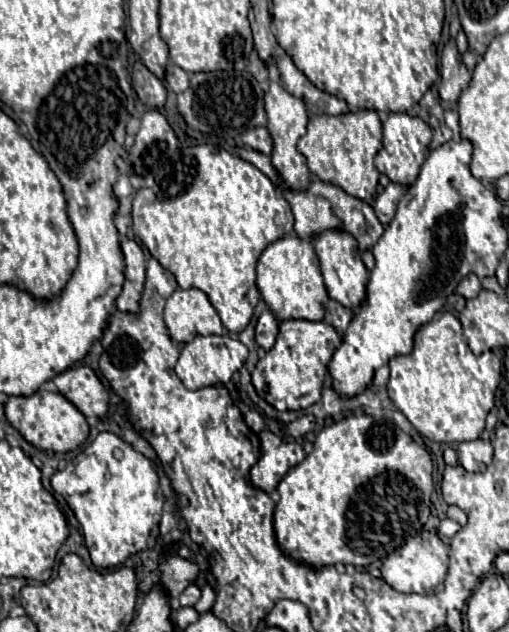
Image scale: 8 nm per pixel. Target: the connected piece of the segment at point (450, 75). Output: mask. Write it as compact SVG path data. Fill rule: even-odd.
M454 42L446 44L440 62L442 62L442 74L440 74L442 82L438 86L440 100L456 104L460 92L470 84L470 74L462 64L462 56L454 48Z

